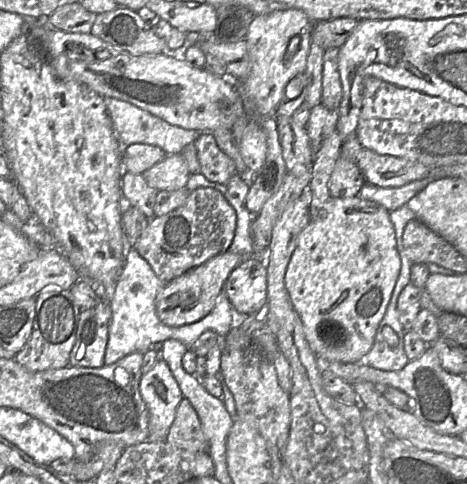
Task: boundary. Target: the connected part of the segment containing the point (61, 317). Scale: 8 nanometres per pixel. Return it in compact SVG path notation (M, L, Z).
M48 288L41 291L35 299L36 308L32 332L23 348L15 354L15 360L32 372L67 367L70 365L70 353L76 342L82 310L70 289Z

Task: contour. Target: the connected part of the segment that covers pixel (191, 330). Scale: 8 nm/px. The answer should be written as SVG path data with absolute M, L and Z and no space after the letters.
M123 233L124 269L112 289L99 289L100 297L104 297L111 307L111 319L108 328L108 342L106 346L104 363L110 365L123 357L133 353L144 353L156 342L167 339L176 339L190 347L206 330L212 330L225 338L225 335L235 325L240 325L244 330L256 330L266 327L262 315L237 316L227 297L223 286L212 311L201 320L181 326L167 326L163 324L156 312L155 301L165 282L160 280L151 265L137 250L132 247L126 234Z

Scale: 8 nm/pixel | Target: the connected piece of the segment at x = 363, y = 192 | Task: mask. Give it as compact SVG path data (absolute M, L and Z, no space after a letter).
M423 178L393 188L380 187L365 181L358 195L361 199L382 205L390 212L407 204L412 197L434 179L438 178Z

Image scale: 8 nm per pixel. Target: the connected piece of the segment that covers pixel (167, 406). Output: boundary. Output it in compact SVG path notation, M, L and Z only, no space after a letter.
M159 359L152 369L142 376L139 389L149 411L147 441L166 440L177 407L184 398L168 364Z

